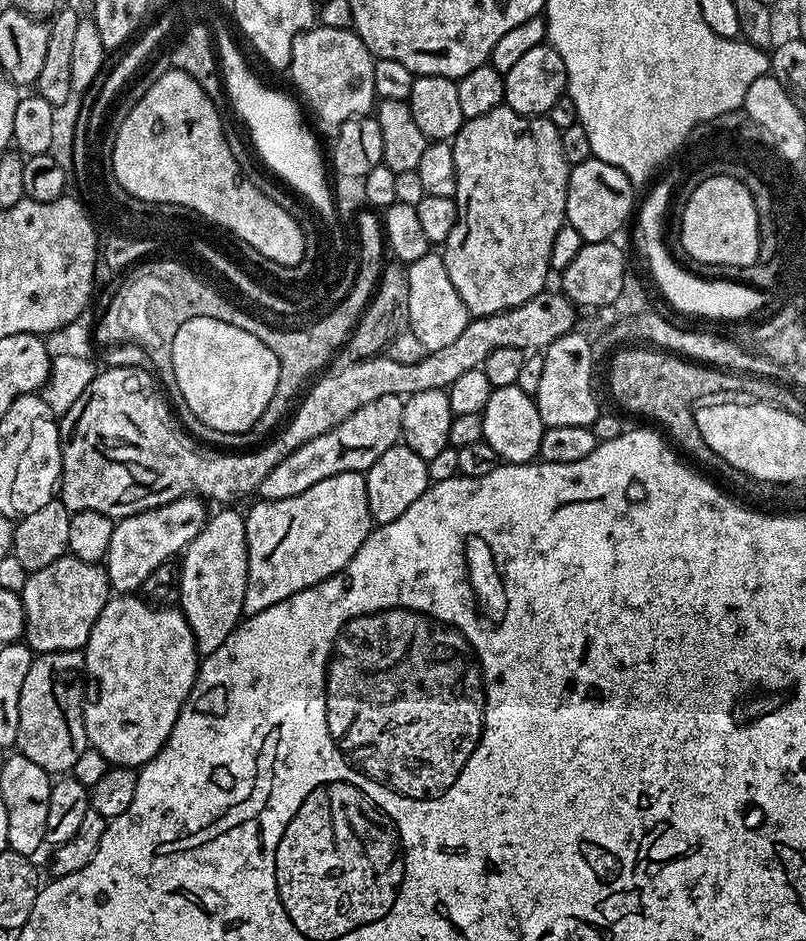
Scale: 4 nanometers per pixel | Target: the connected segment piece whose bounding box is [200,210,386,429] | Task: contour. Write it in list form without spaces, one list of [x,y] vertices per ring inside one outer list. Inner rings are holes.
[[[367,211],[359,214],[358,223],[356,223],[356,229],[359,232],[359,261],[357,263],[356,278],[351,287],[347,289],[346,299],[337,301],[334,304],[333,312],[328,317],[317,320],[316,332],[296,332],[287,335],[284,331],[278,330],[258,317],[248,314],[239,305],[236,305],[232,312],[200,312],[202,317],[217,318],[220,322],[227,322],[232,326],[237,326],[240,330],[249,331],[250,334],[254,335],[254,338],[261,339],[278,356],[280,364],[278,390],[274,394],[270,406],[262,414],[259,422],[261,429],[270,427],[279,418],[280,411],[287,406],[288,399],[296,391],[299,393],[326,366],[324,364],[333,359],[333,356],[345,342],[346,330],[355,327],[361,313],[364,312],[365,306],[371,300],[372,293],[375,291],[376,283],[380,277],[380,270],[384,265],[382,254],[385,255],[386,252],[386,241],[379,215],[375,211]]]

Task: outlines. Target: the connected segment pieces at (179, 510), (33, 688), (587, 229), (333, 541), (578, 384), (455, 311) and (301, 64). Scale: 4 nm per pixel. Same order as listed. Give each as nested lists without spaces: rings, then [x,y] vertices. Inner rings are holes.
[[[183,496],[166,506],[151,508],[133,516],[115,521],[116,529],[110,534],[110,550],[106,557],[106,571],[111,591],[116,594],[132,594],[143,589],[146,574],[154,566],[179,557],[190,541],[204,528],[205,501],[199,496]]]
[[[45,652],[32,661],[30,671],[26,673],[26,682],[22,682],[22,698],[18,702],[18,738],[15,747],[19,755],[30,758],[30,762],[42,766],[50,774],[71,773],[74,762],[90,747],[86,726],[84,725],[84,702],[86,699],[86,669],[84,653]]]
[[[593,158],[581,164],[571,165],[568,173],[568,193],[566,194],[567,227],[578,230],[578,234],[582,234],[585,242],[590,244],[602,242],[603,240],[612,240],[615,237],[615,232],[627,222],[628,215],[631,212],[633,215],[632,191],[634,191],[632,181],[626,178],[626,174],[622,174],[622,170],[610,166],[610,162],[602,162]]]
[[[343,472],[334,474],[330,478],[322,478],[322,482],[314,482],[310,490],[302,490],[302,494],[294,494],[294,498],[282,498],[281,500],[257,499],[257,504],[253,506],[244,516],[244,525],[246,526],[246,550],[248,551],[248,577],[246,578],[246,598],[244,599],[244,616],[249,617],[330,578],[336,572],[340,572],[354,558],[358,546],[366,542],[366,538],[372,532],[374,521],[370,514],[370,502],[366,498],[366,482],[363,472]]]
[[[580,330],[562,334],[562,338],[554,338],[548,348],[543,349],[542,379],[538,382],[538,390],[534,397],[538,406],[538,414],[542,414],[542,422],[549,428],[554,426],[589,427],[600,417],[602,405],[596,401],[596,388],[592,385],[594,365],[591,358],[592,341],[584,337]]]
[[[429,254],[418,258],[407,265],[410,282],[410,306],[408,307],[407,327],[422,342],[425,353],[442,350],[442,346],[454,342],[462,330],[466,330],[469,314],[462,298],[458,298],[458,290],[454,290],[454,282],[450,282],[450,274],[446,274],[444,257],[440,254]]]
[[[313,26],[299,32],[292,43],[292,63],[290,73],[298,91],[304,95],[306,103],[312,107],[316,120],[324,128],[339,130],[345,122],[355,116],[367,116],[373,111],[378,97],[374,90],[374,66],[376,60],[372,52],[362,42],[355,31],[343,28],[334,30],[323,26]]]

